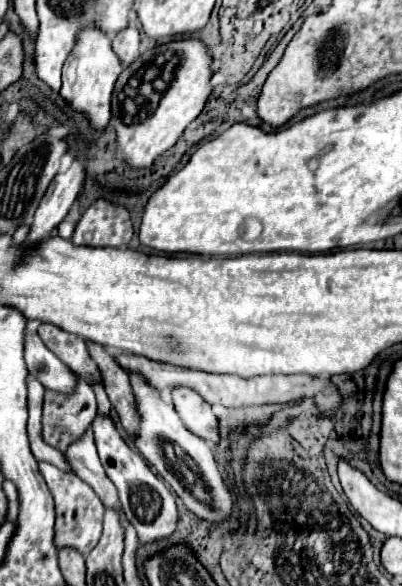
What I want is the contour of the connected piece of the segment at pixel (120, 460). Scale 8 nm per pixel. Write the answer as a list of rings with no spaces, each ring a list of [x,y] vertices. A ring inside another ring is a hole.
[[[95,417],[93,421],[93,433],[95,433],[95,445],[99,451],[99,459],[103,463],[103,469],[107,471],[107,477],[113,481],[113,485],[119,491],[119,499],[123,505],[123,511],[127,513],[127,519],[137,529],[141,543],[153,543],[167,539],[177,529],[177,507],[175,497],[167,489],[167,485],[149,469],[147,461],[127,447],[123,437],[117,433],[115,423],[111,417]]]

